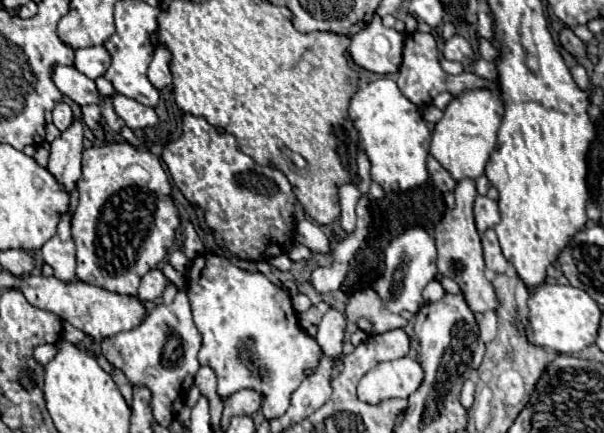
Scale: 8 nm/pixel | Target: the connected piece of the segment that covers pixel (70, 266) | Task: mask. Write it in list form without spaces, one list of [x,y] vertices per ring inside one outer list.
[[[69,211],[61,215],[57,233],[41,247],[43,261],[51,265],[53,275],[61,281],[77,281],[75,277],[75,243],[71,239]]]

